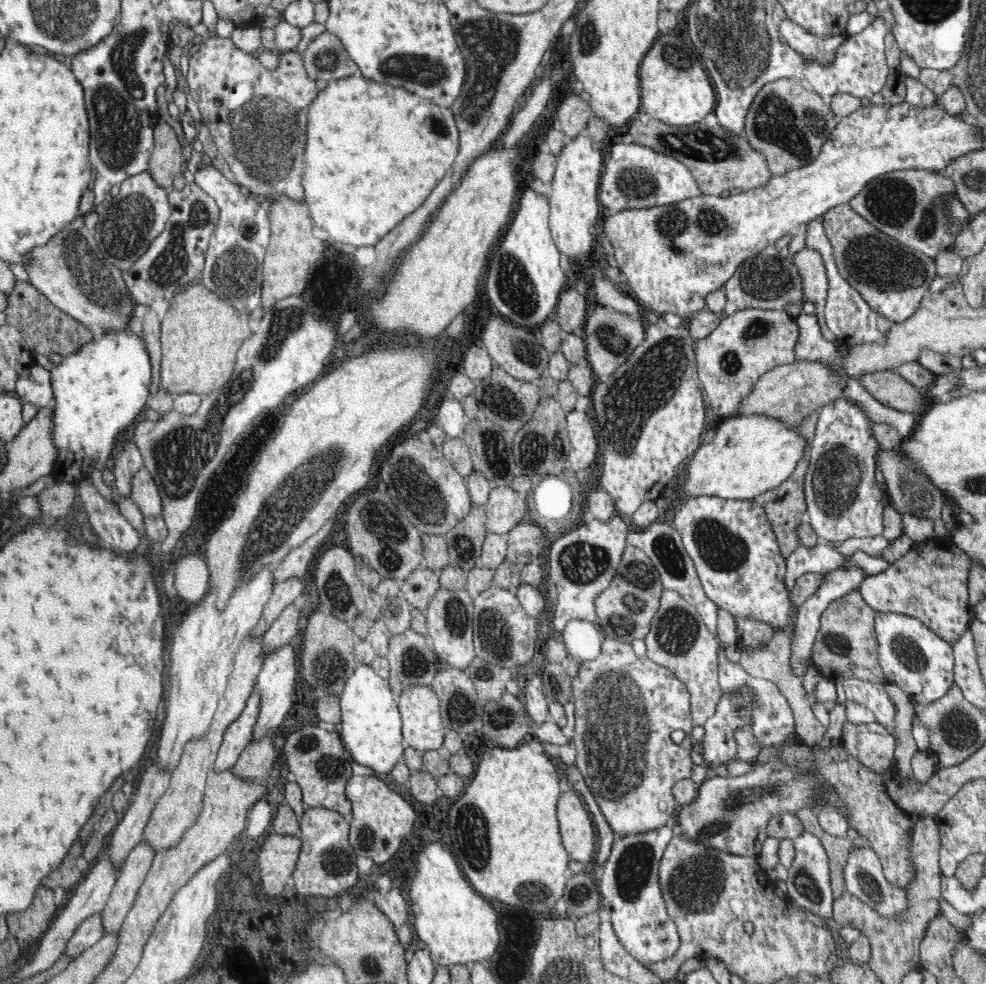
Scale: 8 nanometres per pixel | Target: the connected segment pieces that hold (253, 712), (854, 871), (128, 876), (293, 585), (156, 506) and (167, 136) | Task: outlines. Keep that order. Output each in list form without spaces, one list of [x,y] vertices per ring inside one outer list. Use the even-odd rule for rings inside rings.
[[[256,690],[248,698],[242,714],[226,728],[226,732],[222,736],[220,750],[212,764],[215,773],[221,774],[224,770],[229,771],[238,762],[242,750],[251,743],[250,738],[252,738],[252,730],[258,720],[258,712],[260,712],[260,693]]]
[[[870,846],[853,847],[853,850],[848,854],[848,858],[846,859],[847,866],[843,867],[843,870],[847,892],[859,898],[872,910],[881,914],[881,916],[893,916],[893,918],[896,918],[894,914],[904,912],[908,908],[906,891],[902,887],[890,885],[890,882],[887,882],[880,860]]]
[[[141,842],[126,856],[122,864],[121,876],[114,884],[106,906],[100,910],[100,917],[104,923],[104,934],[118,931],[121,928],[126,914],[130,912],[136,900],[136,894],[142,882],[146,881],[157,853],[149,844]]]
[[[304,576],[300,578],[292,577],[276,584],[274,590],[272,590],[272,596],[268,598],[268,602],[265,604],[262,617],[256,623],[251,634],[264,634],[274,620],[278,619],[289,605],[292,605],[297,596],[304,595],[302,590],[304,590]]]
[[[145,467],[140,468],[133,476],[131,485],[133,486],[131,498],[141,512],[150,518],[162,516],[160,491],[158,491],[158,487],[156,487],[152,475],[147,472]]]
[[[157,124],[154,132],[154,148],[148,162],[149,173],[158,186],[167,191],[173,187],[174,176],[181,174],[182,147],[175,129],[170,124]]]

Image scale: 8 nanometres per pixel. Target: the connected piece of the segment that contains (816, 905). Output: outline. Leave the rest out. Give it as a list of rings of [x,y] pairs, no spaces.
[[[806,830],[796,839],[792,839],[796,856],[793,864],[788,867],[787,895],[795,900],[801,908],[805,908],[816,914],[818,918],[829,918],[832,920],[832,902],[834,901],[833,892],[831,891],[830,870],[826,851],[816,835]]]

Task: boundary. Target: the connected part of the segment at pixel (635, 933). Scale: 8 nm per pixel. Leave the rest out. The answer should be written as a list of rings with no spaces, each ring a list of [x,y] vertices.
[[[666,826],[650,833],[633,833],[630,838],[626,835],[624,840],[616,837],[610,860],[602,868],[604,874],[597,880],[602,910],[610,913],[612,927],[624,949],[642,965],[668,961],[681,946],[678,927],[666,909],[659,880],[662,854],[674,834],[674,827]]]

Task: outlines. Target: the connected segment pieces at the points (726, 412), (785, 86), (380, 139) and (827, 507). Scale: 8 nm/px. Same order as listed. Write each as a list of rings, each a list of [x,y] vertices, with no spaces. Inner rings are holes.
[[[748,308],[737,310],[733,315],[722,315],[719,326],[707,338],[695,342],[698,376],[712,410],[722,419],[731,418],[736,408],[755,390],[755,385],[761,380],[760,376],[778,366],[796,363],[795,347],[799,335],[797,320],[790,317],[786,311]]]
[[[780,78],[764,84],[746,114],[748,143],[762,153],[773,174],[786,174],[818,158],[826,138],[837,128],[837,118],[826,98],[791,78]]]
[[[358,66],[358,69],[360,69],[361,75],[356,76],[348,76],[346,78],[340,78],[340,80],[330,80],[327,81],[327,87],[324,90],[320,90],[318,92],[318,96],[314,98],[314,102],[308,106],[308,125],[307,125],[307,133],[306,133],[306,146],[304,150],[304,162],[303,162],[303,175],[302,177],[302,186],[304,191],[304,201],[307,204],[307,207],[309,208],[309,216],[313,219],[314,224],[316,226],[320,226],[320,228],[324,228],[326,232],[328,232],[328,236],[332,238],[332,240],[336,240],[336,242],[340,242],[340,244],[352,244],[352,246],[376,246],[390,230],[394,230],[398,224],[406,216],[410,216],[422,202],[426,202],[426,198],[428,198],[428,194],[436,188],[436,184],[446,176],[446,172],[450,170],[450,166],[454,164],[454,160],[456,160],[458,151],[459,151],[459,129],[457,128],[456,121],[453,115],[453,112],[449,109],[449,107],[445,106],[438,106],[435,103],[432,103],[429,99],[426,99],[424,97],[418,96],[418,94],[414,94],[413,92],[410,92],[404,88],[396,87],[396,86],[390,86],[388,84],[378,84],[378,82],[374,82],[374,80],[368,80],[367,78],[364,78],[362,76],[362,68]]]
[[[838,398],[828,402],[820,408],[816,434],[810,443],[808,469],[804,480],[805,503],[810,516],[810,524],[818,536],[818,540],[830,542],[844,542],[846,538],[864,538],[866,536],[880,536],[884,522],[882,514],[888,501],[876,485],[876,462],[878,442],[872,436],[874,421],[866,415],[862,407],[847,398]]]

